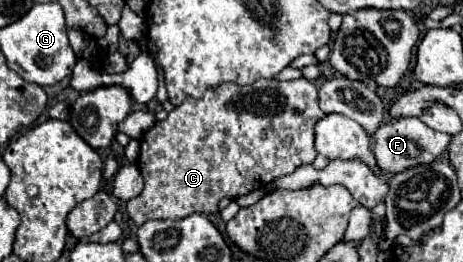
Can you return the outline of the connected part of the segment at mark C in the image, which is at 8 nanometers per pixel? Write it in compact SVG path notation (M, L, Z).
M305 77L295 81L259 79L251 85L219 85L207 89L203 99L187 97L177 105L163 121L157 121L141 137L139 171L145 177L145 187L141 195L129 199L127 213L135 225L143 225L149 219L183 219L191 213L217 213L217 203L223 197L247 195L255 185L269 185L273 179L293 173L297 167L313 163L313 125L325 113L319 109L317 85Z

